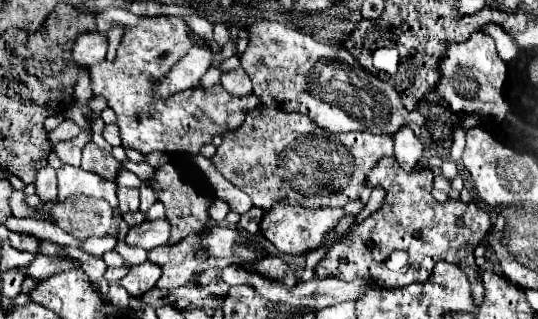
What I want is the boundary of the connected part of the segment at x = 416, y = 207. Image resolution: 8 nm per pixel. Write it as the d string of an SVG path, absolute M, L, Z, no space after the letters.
M384 157L378 166L370 170L368 176L368 188L382 186L386 190L386 200L380 208L380 212L368 216L354 234L342 238L334 244L334 248L318 262L316 276L318 278L340 278L340 280L356 280L356 278L376 278L380 286L394 288L394 286L406 286L412 282L426 282L432 274L432 268L436 262L454 262L466 268L474 266L474 248L482 242L482 238L490 230L490 216L486 210L478 208L474 202L464 204L462 200L448 200L444 204L436 202L432 198L432 172L430 170L414 170L406 172L398 166L394 157Z

